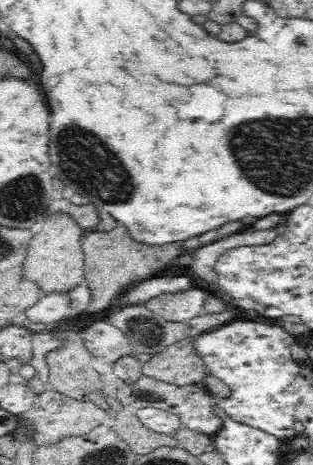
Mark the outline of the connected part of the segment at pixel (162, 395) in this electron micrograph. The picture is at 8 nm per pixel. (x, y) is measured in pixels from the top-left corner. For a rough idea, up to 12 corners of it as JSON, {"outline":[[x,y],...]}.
{"outline":[[145,375],[117,379],[116,400],[177,415],[213,435],[219,420],[201,386],[177,387]]}

